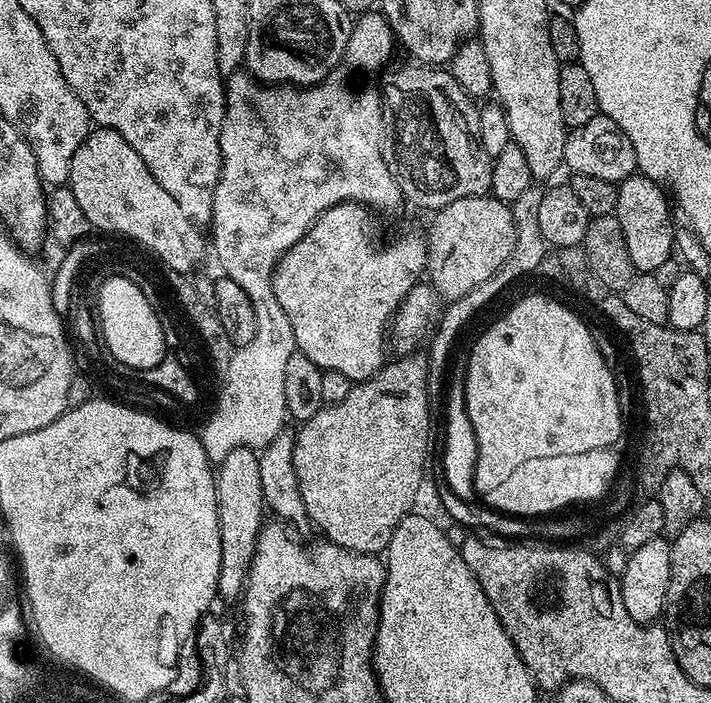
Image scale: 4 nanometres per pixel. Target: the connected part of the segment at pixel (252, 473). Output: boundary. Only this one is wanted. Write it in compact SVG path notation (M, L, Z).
M253 449L232 450L214 472L216 477L216 505L220 519L220 577L218 592L232 600L241 595L248 582L248 571L254 558L260 530L266 523L266 509L262 498L262 477L258 474L259 455Z

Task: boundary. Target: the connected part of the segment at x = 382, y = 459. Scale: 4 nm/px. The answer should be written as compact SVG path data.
M404 354L393 362L385 363L384 367L376 373L370 380L359 381L352 389L350 394L346 394L346 398L342 398L342 402L330 404L321 408L318 414L314 414L314 418L303 421L299 425L300 432L295 433L296 445L294 446L294 470L298 474L298 486L302 490L302 502L306 502L306 510L308 511L308 519L321 532L323 539L330 544L337 544L346 550L354 550L355 552L371 552L380 554L387 549L392 531L398 526L398 522L402 522L402 518L406 518L413 511L412 508L416 504L416 495L420 492L420 483L423 482L424 476L426 480L426 465L428 460L428 427L431 426L432 420L428 417L428 403L430 397L428 395L428 357L424 354Z

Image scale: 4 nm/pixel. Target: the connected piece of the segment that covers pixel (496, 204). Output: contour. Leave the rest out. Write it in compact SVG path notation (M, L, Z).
M491 194L458 198L435 213L426 231L428 241L427 279L441 301L451 302L470 294L508 261L514 250L514 218L509 205Z

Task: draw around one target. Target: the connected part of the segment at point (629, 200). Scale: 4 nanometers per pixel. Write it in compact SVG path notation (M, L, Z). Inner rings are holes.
M633 174L620 181L614 214L618 218L618 226L622 226L626 250L630 250L630 262L637 273L654 274L658 266L662 266L662 262L673 259L678 228L677 225L672 225L671 207L673 205L670 203L669 193L650 177Z

